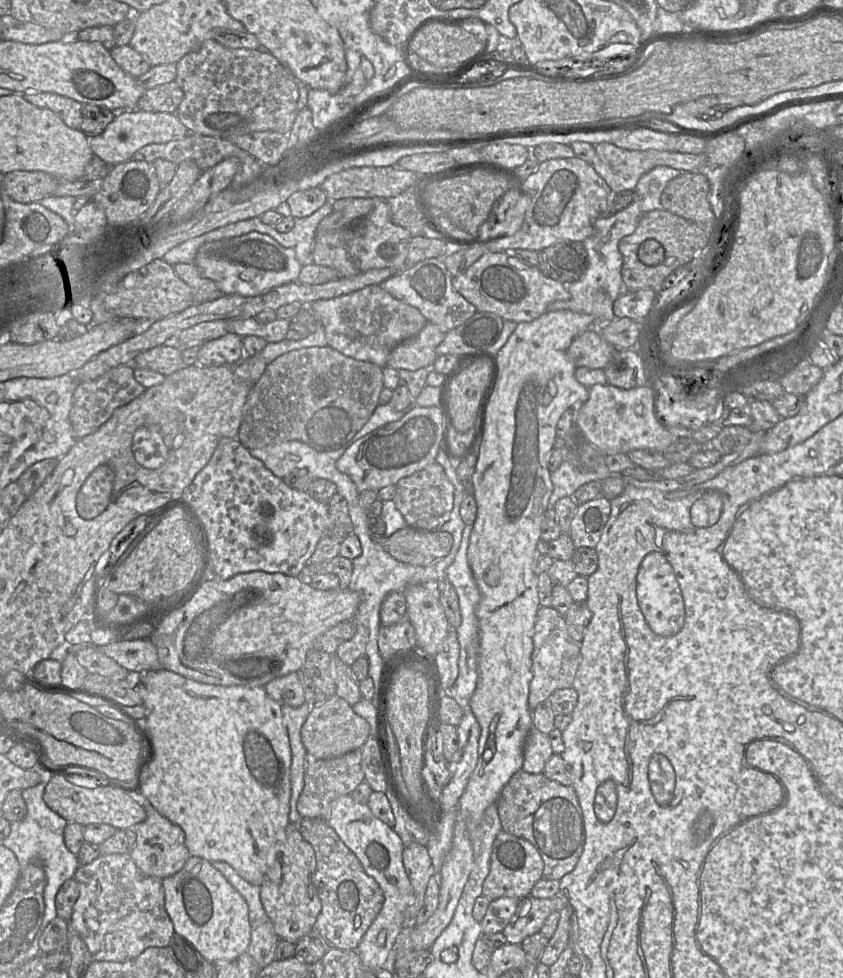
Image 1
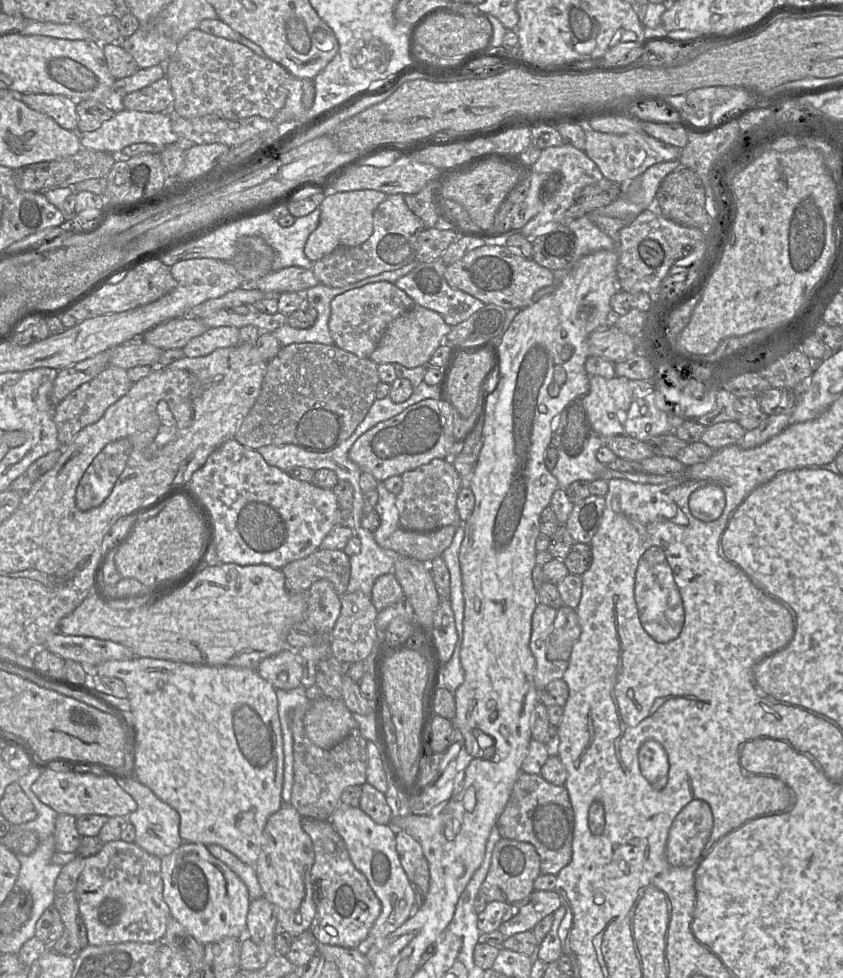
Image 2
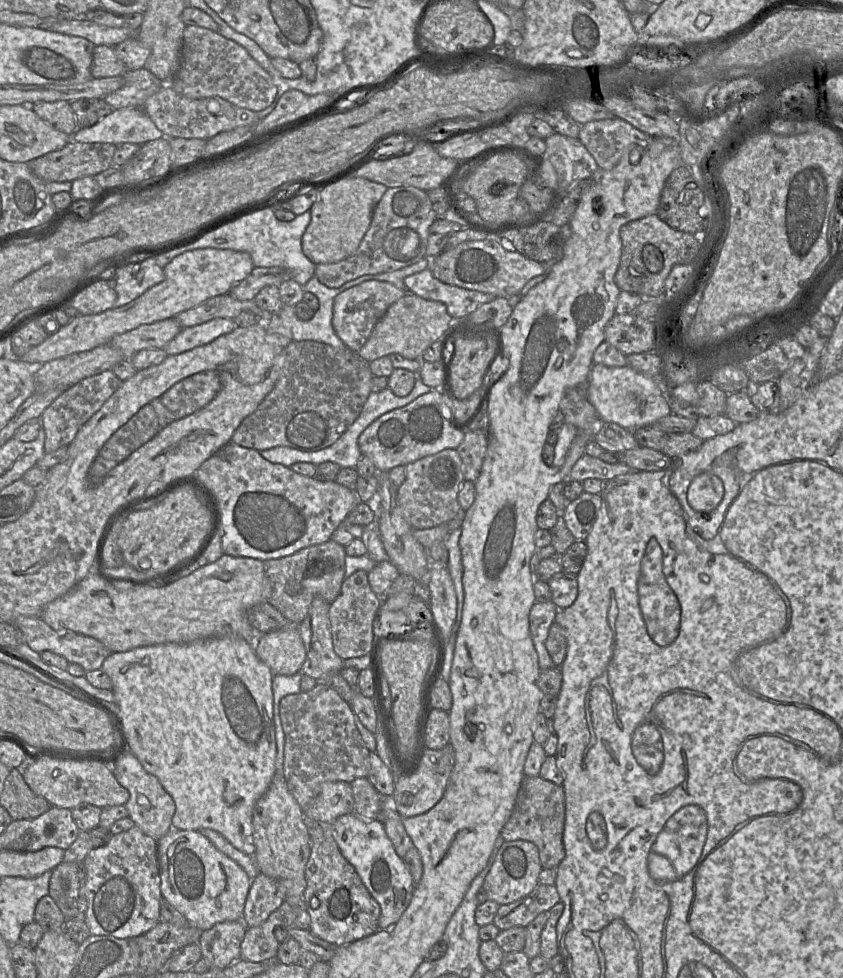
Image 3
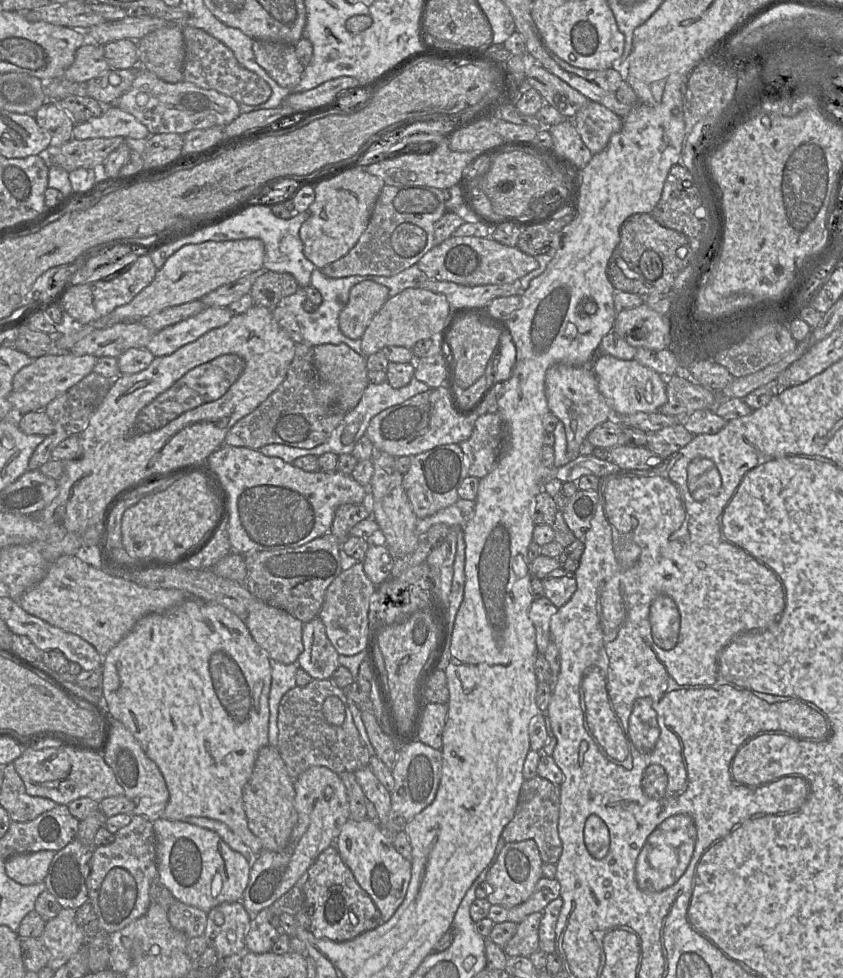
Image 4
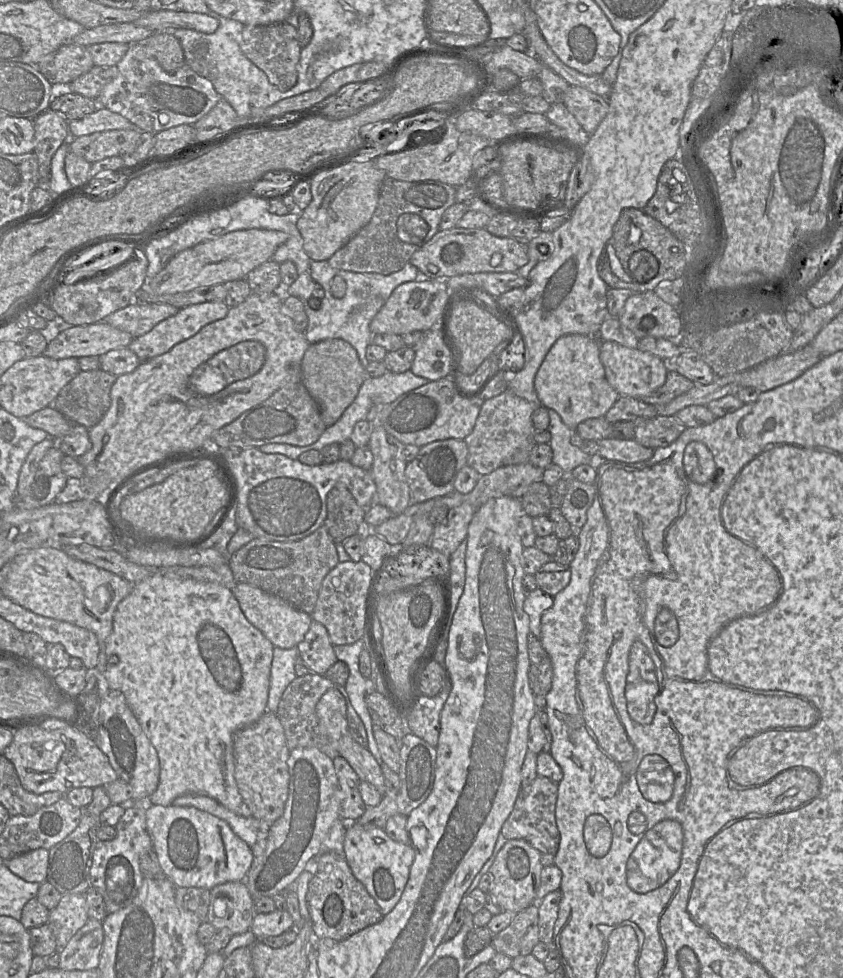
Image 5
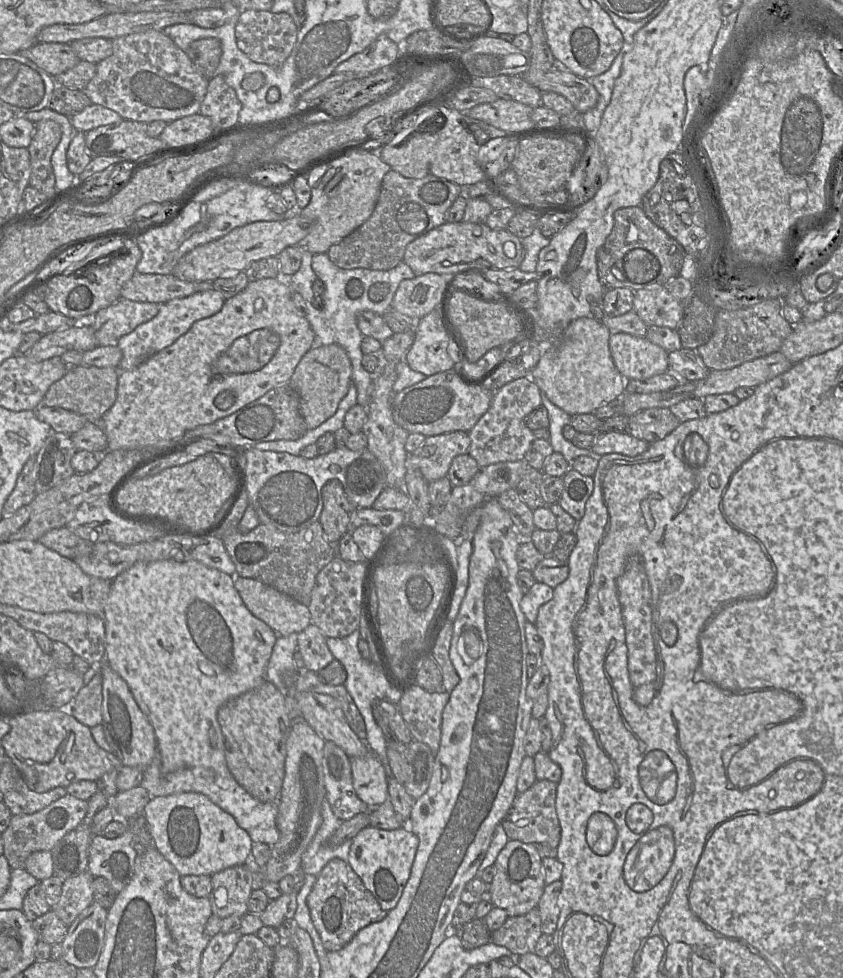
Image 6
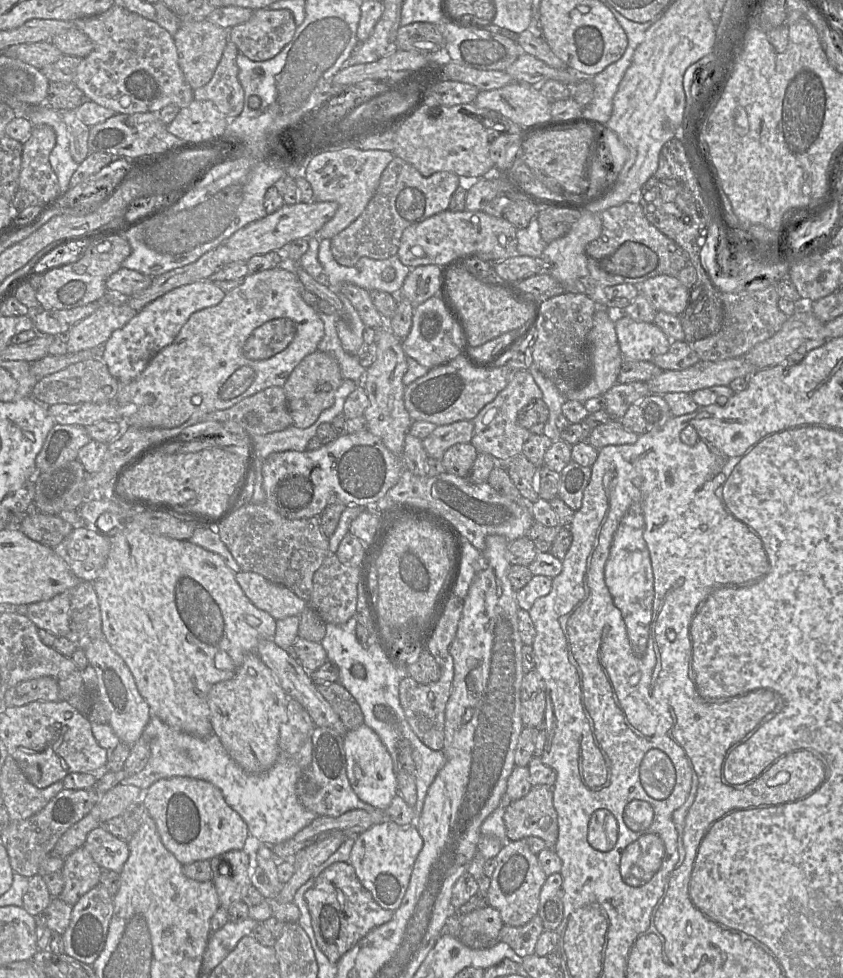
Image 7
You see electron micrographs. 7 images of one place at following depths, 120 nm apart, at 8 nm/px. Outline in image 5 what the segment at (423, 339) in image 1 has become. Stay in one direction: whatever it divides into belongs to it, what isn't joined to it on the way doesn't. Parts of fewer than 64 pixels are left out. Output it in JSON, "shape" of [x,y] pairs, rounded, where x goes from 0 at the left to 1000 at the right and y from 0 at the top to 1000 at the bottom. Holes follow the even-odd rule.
{"shape":[[[496,276],[492,287],[478,289],[469,294],[457,312],[439,331],[441,342],[479,343],[491,338],[504,339],[520,335],[531,313],[530,290],[527,286],[510,285]]]}

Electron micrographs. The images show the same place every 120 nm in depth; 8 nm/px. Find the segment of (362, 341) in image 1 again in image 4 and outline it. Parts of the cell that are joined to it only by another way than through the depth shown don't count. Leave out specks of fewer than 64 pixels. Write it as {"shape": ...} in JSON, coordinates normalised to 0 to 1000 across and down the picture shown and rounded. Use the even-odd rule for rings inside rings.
{"shape":[[[431,287],[415,297],[414,307],[402,321],[402,335],[410,345],[428,347],[442,324],[461,306],[458,292]]]}

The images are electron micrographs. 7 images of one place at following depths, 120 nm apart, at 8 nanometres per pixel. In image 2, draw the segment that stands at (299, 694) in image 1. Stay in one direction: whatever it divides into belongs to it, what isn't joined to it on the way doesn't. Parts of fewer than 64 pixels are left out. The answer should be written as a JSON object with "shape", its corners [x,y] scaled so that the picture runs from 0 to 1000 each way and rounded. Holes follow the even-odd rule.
{"shape":[[[345,663],[312,674],[305,686],[326,704],[345,706],[357,700],[359,682],[352,667]]]}

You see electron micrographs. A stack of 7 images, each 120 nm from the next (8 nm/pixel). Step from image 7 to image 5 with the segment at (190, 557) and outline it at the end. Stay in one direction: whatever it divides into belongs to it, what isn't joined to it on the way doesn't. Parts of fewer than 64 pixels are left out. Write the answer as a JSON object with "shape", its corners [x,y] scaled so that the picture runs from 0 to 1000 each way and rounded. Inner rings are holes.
{"shape":[[[186,584],[170,594],[157,598],[154,606],[138,622],[134,631],[134,643],[125,656],[127,669],[125,693],[129,704],[141,706],[147,710],[152,723],[186,768],[190,780],[189,802],[184,810],[177,815],[177,822],[202,824],[205,823],[209,816],[216,813],[243,813],[255,817],[280,832],[293,833],[291,822],[279,798],[276,756],[280,747],[301,740],[317,727],[325,660],[295,636],[275,603],[262,597],[228,592],[204,592],[191,584]]]}

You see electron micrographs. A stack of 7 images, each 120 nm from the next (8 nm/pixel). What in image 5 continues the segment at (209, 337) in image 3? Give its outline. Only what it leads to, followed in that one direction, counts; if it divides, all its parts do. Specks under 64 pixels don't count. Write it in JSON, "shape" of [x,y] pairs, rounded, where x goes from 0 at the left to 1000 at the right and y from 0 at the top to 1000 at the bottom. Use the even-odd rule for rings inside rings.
{"shape":[[[265,308],[225,312],[189,329],[177,339],[159,346],[153,356],[168,369],[192,363],[219,349],[243,332],[269,323],[272,314]]]}

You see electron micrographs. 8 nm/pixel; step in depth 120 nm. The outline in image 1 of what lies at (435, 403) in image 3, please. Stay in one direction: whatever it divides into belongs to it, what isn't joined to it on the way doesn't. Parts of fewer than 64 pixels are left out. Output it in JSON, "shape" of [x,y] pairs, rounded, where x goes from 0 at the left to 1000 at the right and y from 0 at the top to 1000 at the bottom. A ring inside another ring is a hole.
{"shape":[[[518,415],[485,416],[486,420],[471,430],[460,433],[422,450],[400,470],[399,478],[413,486],[428,504],[433,501],[450,502],[452,499],[470,494],[517,472],[517,466],[523,458],[524,425]]]}

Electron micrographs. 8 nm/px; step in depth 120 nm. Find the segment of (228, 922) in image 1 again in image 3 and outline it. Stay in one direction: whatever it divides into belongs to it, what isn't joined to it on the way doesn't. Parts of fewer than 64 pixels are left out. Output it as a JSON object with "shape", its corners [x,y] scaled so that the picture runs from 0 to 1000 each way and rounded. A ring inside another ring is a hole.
{"shape":[[[204,846],[186,860],[186,876],[192,917],[205,925],[225,946],[243,952],[261,943],[287,941],[299,901],[285,884],[260,870],[240,852]]]}

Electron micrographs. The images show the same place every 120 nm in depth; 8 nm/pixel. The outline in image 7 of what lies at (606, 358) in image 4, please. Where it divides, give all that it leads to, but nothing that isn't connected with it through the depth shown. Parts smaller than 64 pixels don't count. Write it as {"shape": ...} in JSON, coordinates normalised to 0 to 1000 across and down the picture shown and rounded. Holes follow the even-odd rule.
{"shape":[[[740,323],[730,329],[734,355],[740,367],[771,369],[794,358],[796,350],[775,329],[754,329]]]}

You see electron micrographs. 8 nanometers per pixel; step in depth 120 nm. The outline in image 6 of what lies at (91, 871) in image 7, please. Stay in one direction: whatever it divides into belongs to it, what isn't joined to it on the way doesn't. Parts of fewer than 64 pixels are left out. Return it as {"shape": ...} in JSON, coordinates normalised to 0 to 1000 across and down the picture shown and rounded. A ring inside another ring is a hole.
{"shape":[[[101,891],[75,902],[71,918],[60,930],[81,949],[91,937],[112,922],[110,899],[112,897]]]}

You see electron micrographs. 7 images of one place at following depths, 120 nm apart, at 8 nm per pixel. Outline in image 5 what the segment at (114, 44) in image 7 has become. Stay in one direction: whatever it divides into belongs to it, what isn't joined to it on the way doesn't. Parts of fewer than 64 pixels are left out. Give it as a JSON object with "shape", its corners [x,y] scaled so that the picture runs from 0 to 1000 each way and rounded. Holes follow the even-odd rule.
{"shape":[[[167,43],[153,45],[152,52],[138,69],[140,76],[122,89],[116,100],[112,102],[115,102],[117,108],[148,120],[167,135],[189,136],[216,127],[229,128],[263,101],[251,84],[233,75],[221,64],[208,74],[197,74]]]}

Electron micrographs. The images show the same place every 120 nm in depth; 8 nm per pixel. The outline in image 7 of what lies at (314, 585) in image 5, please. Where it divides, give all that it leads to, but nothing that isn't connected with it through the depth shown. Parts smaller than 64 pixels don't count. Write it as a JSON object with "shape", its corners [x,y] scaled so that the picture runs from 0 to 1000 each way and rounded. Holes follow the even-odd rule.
{"shape":[[[297,513],[285,517],[256,542],[287,584],[306,586],[368,616],[372,587],[391,566],[390,550],[380,541],[378,528],[343,532],[316,514]]]}

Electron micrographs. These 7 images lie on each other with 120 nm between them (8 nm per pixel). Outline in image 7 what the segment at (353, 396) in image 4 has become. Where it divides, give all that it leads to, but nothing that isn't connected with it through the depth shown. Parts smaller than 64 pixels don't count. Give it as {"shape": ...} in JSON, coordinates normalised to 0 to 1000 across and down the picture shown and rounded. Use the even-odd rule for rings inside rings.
{"shape":[[[376,358],[363,364],[336,395],[348,436],[357,439],[368,437],[384,419],[396,413],[399,400],[407,389],[401,369],[391,362]]]}

